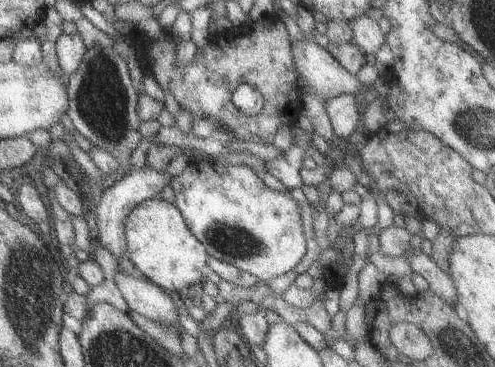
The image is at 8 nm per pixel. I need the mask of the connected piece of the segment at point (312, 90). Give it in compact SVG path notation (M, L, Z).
M303 35L300 39L291 42L289 40L289 52L295 66L296 74L303 76L303 80L307 82L307 94L304 94L300 99L299 113L303 114L309 120L313 134L321 137L330 145L330 140L333 138L333 128L331 122L325 114L323 102L339 96L339 94L364 93L365 86L359 84L359 80L353 74L349 74L347 70L343 70L337 62L331 57L325 48L321 48L313 42L313 40L306 39Z

